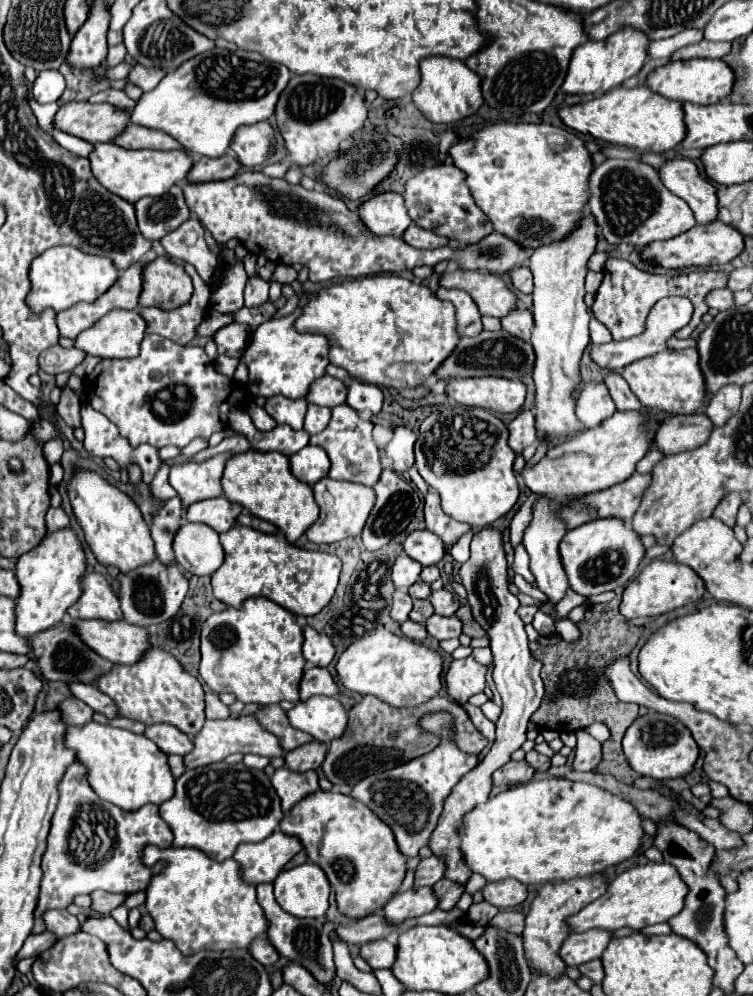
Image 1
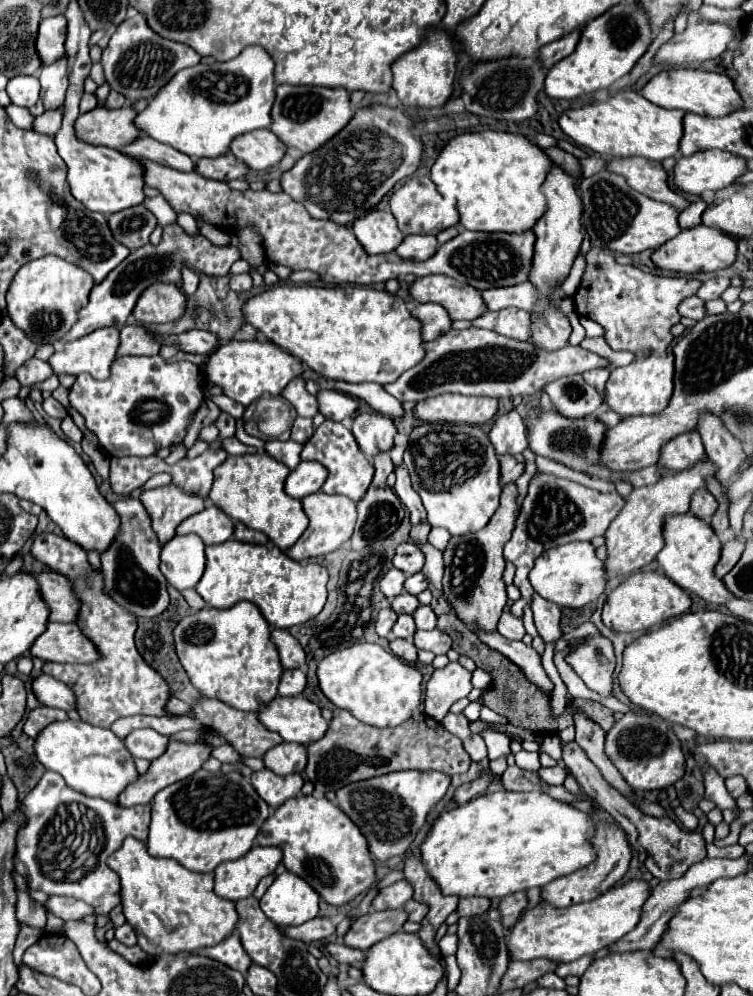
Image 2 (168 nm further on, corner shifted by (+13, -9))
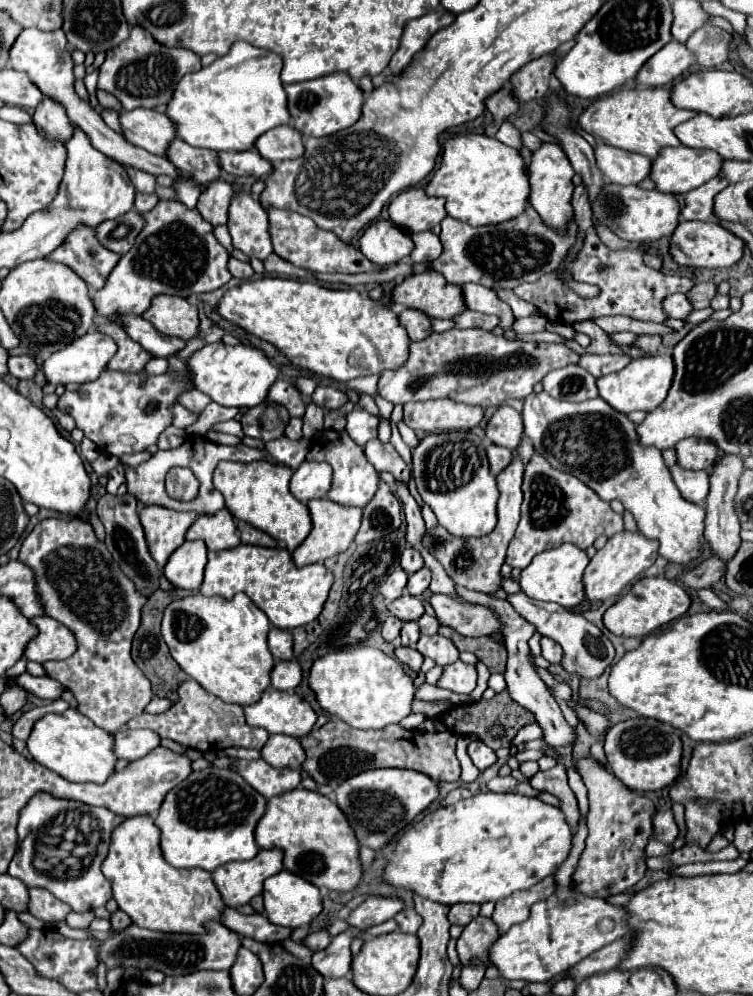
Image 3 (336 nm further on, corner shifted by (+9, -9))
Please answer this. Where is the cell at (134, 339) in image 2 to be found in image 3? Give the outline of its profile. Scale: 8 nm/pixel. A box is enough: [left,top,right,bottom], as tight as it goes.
[95,323,151,373]

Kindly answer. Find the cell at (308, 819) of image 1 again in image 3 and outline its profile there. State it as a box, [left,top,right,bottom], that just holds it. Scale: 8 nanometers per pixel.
[255,787,361,891]

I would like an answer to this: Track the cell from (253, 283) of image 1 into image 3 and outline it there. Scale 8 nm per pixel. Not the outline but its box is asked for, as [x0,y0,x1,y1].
[229,257,253,279]

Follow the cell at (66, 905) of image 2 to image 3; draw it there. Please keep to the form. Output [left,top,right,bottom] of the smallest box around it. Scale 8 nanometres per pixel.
[29,889,71,923]

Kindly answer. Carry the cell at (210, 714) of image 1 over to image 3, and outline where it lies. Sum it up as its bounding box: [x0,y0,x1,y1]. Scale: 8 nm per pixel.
[145,697,173,713]

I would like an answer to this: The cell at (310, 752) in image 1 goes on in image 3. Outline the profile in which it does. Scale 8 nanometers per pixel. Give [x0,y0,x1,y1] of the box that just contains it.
[261,735,305,769]

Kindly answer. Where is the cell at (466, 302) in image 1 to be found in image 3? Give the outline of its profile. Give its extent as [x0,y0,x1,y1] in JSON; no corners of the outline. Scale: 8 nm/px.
[399,309,431,341]

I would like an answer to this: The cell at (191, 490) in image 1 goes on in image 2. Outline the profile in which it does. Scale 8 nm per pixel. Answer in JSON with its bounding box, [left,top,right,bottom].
[139,485,205,543]

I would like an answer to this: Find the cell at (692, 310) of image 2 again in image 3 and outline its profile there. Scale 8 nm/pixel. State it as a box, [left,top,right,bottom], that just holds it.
[663,293,693,319]

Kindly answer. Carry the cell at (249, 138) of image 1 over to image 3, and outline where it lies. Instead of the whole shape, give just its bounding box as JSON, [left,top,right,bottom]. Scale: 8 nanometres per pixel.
[255,125,305,163]

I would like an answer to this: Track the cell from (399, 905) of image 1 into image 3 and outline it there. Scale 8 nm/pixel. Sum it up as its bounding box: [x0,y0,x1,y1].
[311,929,363,979]

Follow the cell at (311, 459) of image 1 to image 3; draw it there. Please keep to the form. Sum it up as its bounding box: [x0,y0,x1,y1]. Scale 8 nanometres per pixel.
[291,461,331,503]

